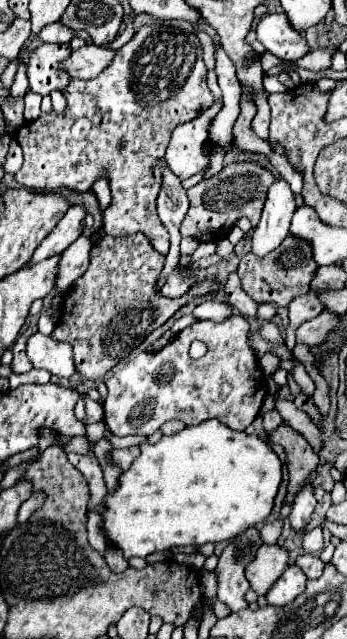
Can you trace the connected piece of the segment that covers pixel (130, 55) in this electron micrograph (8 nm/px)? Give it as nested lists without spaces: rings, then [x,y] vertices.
[[[160,22],[138,28],[128,44],[116,50],[114,60],[92,80],[70,80],[66,86],[66,110],[60,114],[42,114],[34,122],[26,122],[18,128],[16,140],[24,150],[24,164],[16,172],[16,180],[36,190],[76,190],[86,192],[98,178],[106,178],[112,190],[112,204],[104,212],[104,232],[110,236],[128,236],[142,232],[160,254],[168,254],[168,230],[158,218],[156,196],[162,186],[160,160],[168,146],[170,134],[178,124],[190,122],[208,110],[214,96],[206,84],[206,72],[202,60],[202,44],[194,32],[182,28],[164,26]]]

